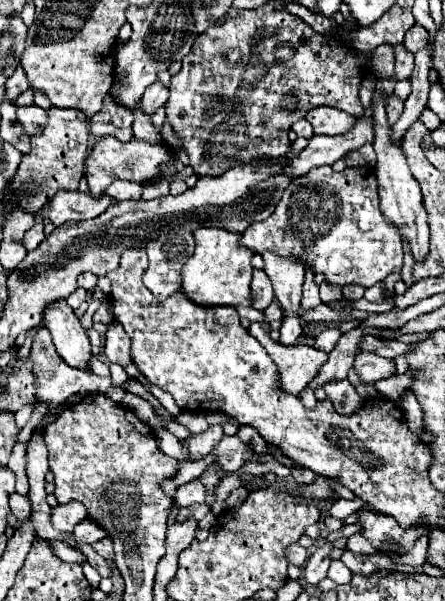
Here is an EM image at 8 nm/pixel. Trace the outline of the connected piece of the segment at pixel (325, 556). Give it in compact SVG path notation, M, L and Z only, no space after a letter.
M325 543L325 545L321 545L321 547L309 557L309 561L307 561L305 569L303 569L303 579L305 579L307 583L317 585L321 579L325 579L327 569L329 569L329 563L331 563L331 557L329 557L331 549L333 549L333 545L331 545L331 543Z

